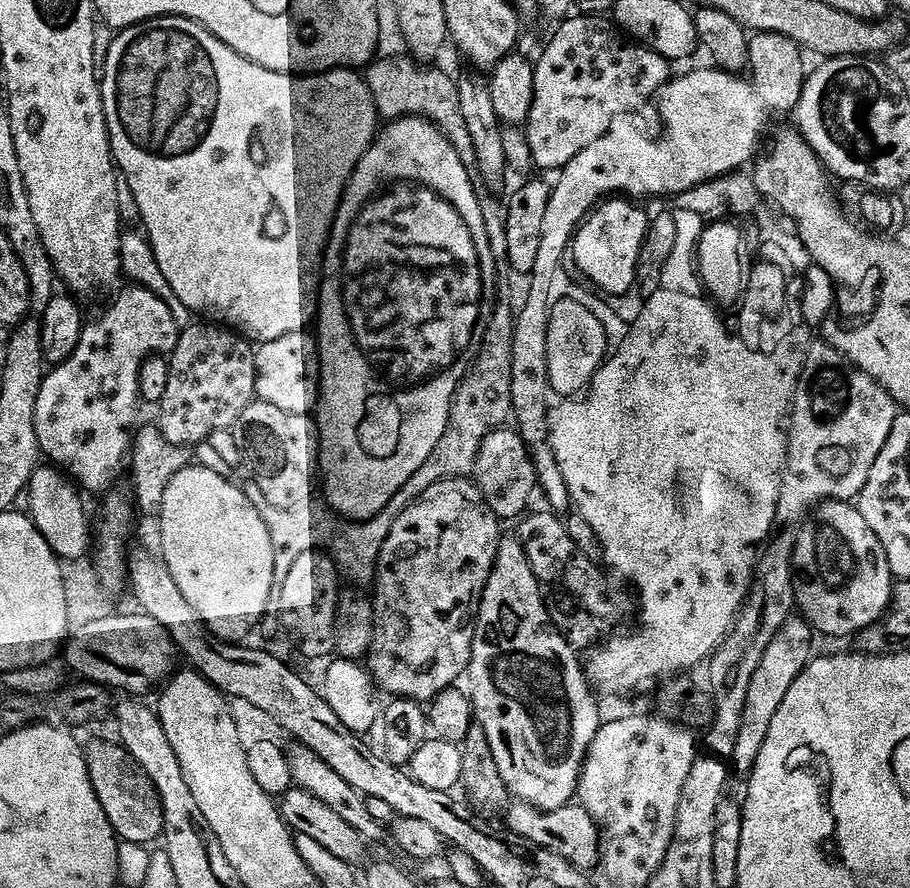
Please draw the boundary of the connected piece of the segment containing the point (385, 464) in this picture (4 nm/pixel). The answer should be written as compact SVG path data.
M406 116L402 120L393 120L387 125L388 129L381 131L376 139L368 145L368 151L361 156L356 167L351 169L346 183L342 189L342 199L339 201L336 218L332 222L332 231L326 241L326 247L322 253L324 260L324 281L320 284L320 332L318 331L318 351L320 353L320 394L322 407L318 415L318 435L320 438L320 454L322 457L322 484L328 487L327 503L341 517L352 522L363 522L376 517L414 478L414 474L434 454L434 446L442 442L442 434L446 434L448 419L452 413L452 397L456 395L456 388L462 379L461 360L456 352L464 356L460 350L467 353L473 347L474 338L478 328L472 325L472 320L478 324L482 320L480 311L480 268L478 254L475 252L474 240L466 222L459 216L446 197L439 192L434 192L432 184L426 182L426 174L436 168L436 164L442 166L458 166L462 158L457 155L455 146L448 141L448 137L440 131L437 125L429 120L422 120L418 116Z

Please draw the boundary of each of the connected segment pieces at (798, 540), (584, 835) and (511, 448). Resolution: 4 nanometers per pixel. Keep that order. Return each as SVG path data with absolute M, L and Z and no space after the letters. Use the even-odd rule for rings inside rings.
M824 502L819 505L820 516L812 516L806 523L795 533L794 536L794 587L796 590L795 607L798 609L801 617L810 621L811 627L817 633L824 636L852 636L855 637L862 630L869 628L872 624L877 624L887 612L888 607L892 605L892 594L894 591L894 577L886 554L882 550L882 542L878 542L878 534L866 526L866 518L862 518L859 507L853 506L848 502Z
M514 800L505 807L505 810L505 827L520 835L527 843L550 849L584 872L590 872L596 864L599 865L602 858L602 833L596 820L583 805L571 804L554 811L542 811L541 808L530 806L524 801Z
M508 426L493 428L492 433L482 442L482 450L478 450L474 483L480 487L480 492L484 495L484 501L490 506L492 513L501 521L507 522L507 520L512 519L515 521L529 511L528 503L531 502L532 495L537 495L538 492L536 470L528 446L518 431Z

